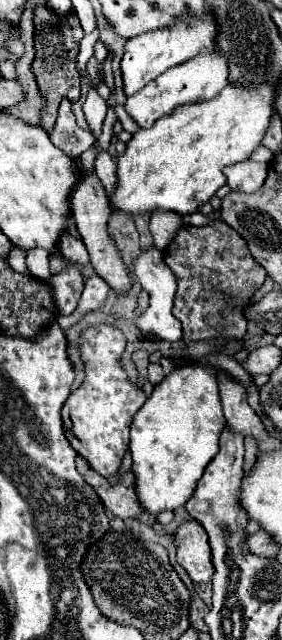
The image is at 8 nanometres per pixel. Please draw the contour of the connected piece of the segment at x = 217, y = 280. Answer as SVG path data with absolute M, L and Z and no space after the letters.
M222 220L198 228L184 226L166 248L164 260L178 280L174 316L182 322L182 340L186 344L216 338L240 340L246 334L246 320L240 318L238 306L248 302L264 284L266 270L252 258L244 238L236 230Z

